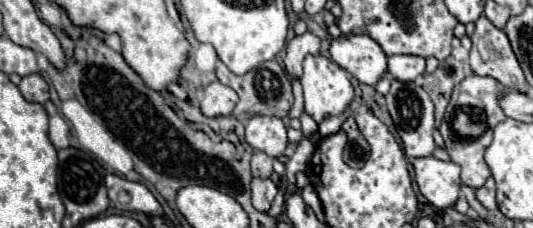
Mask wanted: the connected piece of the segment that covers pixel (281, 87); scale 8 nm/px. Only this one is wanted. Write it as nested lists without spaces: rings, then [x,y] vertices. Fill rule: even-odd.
[[[218,61],[218,67],[216,67],[216,75],[218,75],[218,81],[232,87],[240,101],[234,109],[234,117],[238,121],[248,121],[254,113],[256,115],[276,115],[276,117],[286,117],[292,103],[294,103],[294,97],[292,97],[292,87],[290,87],[290,77],[286,75],[286,71],[276,63],[276,61],[268,61],[268,63],[262,63],[260,67],[256,67],[256,71],[248,71],[246,75],[234,75],[222,61]]]

